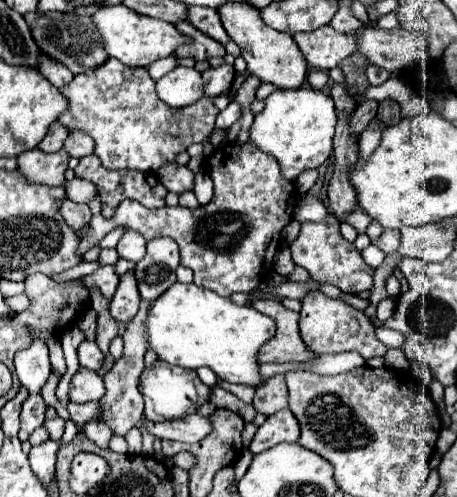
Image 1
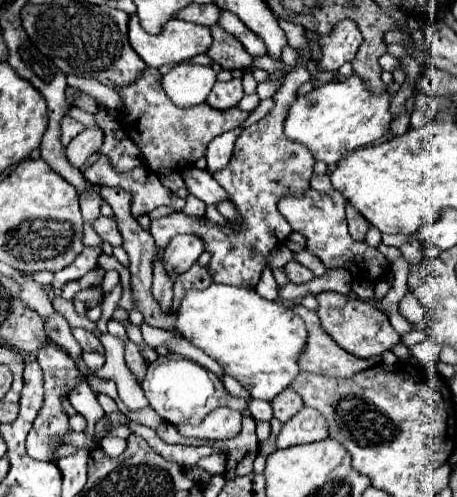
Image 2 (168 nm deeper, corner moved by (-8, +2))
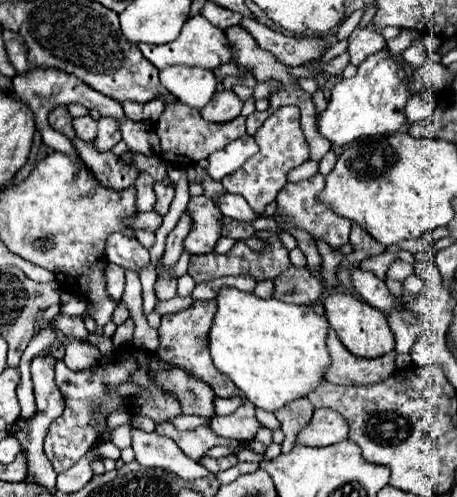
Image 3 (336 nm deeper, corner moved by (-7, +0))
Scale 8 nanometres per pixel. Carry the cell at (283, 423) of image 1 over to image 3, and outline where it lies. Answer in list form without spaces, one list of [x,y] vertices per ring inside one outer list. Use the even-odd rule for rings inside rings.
[[[319,408],[313,412],[313,418],[301,428],[295,438],[303,446],[331,446],[347,438],[347,422],[343,416],[329,408]]]

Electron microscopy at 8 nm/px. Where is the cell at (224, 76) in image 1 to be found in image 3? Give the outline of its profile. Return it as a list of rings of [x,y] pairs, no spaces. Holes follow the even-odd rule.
[[[233,90],[217,92],[211,102],[201,110],[201,116],[209,122],[229,122],[241,114],[243,100]]]

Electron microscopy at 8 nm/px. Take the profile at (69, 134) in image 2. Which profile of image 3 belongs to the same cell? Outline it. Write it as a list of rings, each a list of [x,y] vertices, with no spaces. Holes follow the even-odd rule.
[[[91,116],[73,118],[73,130],[81,140],[91,142],[95,138],[95,134],[97,134],[97,122]]]

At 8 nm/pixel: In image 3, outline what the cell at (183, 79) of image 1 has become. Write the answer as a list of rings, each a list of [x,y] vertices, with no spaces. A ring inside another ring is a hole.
[[[171,66],[159,72],[161,84],[185,106],[201,110],[215,94],[215,76],[205,68]]]

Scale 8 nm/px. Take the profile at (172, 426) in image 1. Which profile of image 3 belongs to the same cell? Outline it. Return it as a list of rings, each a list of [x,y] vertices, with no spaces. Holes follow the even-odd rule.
[[[245,402],[229,416],[213,416],[209,420],[209,428],[217,436],[233,440],[253,440],[259,426],[261,424],[255,418],[255,406],[251,402]]]

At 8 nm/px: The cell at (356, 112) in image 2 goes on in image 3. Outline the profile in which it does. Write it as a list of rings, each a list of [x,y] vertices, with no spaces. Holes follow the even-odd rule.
[[[381,50],[361,62],[353,78],[341,80],[333,86],[327,108],[317,114],[317,132],[321,132],[333,148],[349,146],[359,138],[393,134],[407,122],[403,108],[409,98],[407,70],[399,58]]]

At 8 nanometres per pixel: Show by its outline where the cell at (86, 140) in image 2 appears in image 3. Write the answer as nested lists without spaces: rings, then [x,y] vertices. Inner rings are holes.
[[[101,118],[101,120],[99,120],[99,128],[97,128],[97,136],[95,136],[95,140],[93,140],[95,150],[107,152],[107,150],[111,150],[119,140],[121,140],[119,124],[117,124],[113,118]]]

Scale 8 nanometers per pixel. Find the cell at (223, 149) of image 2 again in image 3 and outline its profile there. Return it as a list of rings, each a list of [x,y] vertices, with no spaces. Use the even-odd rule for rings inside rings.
[[[245,134],[239,140],[233,140],[227,148],[221,148],[219,152],[213,152],[209,156],[207,172],[213,180],[221,180],[223,176],[241,168],[241,164],[257,152],[259,152],[259,146],[255,144],[255,140],[249,134]]]

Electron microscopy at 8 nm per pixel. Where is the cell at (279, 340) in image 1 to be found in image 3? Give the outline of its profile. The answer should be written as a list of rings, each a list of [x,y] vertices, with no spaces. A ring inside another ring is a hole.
[[[331,328],[327,334],[327,350],[331,356],[331,364],[325,372],[325,380],[333,384],[375,384],[379,380],[385,380],[395,370],[395,350],[373,360],[357,358],[339,342],[337,334]]]

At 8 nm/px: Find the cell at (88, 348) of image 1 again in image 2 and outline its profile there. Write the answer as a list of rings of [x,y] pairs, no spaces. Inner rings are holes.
[[[74,328],[72,334],[74,334],[74,338],[78,340],[78,344],[82,346],[84,352],[104,352],[102,346],[100,346],[100,340],[92,332],[88,332],[84,328]]]

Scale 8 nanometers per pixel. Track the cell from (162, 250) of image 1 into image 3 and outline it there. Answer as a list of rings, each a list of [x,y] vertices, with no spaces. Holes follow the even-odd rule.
[[[195,196],[189,200],[187,212],[197,214],[197,224],[185,238],[185,252],[191,256],[211,252],[221,232],[219,208],[207,196]]]

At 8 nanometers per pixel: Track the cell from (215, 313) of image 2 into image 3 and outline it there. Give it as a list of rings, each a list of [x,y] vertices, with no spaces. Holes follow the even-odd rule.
[[[223,286],[217,296],[217,312],[213,326],[209,330],[209,350],[219,372],[227,374],[233,384],[243,392],[247,400],[255,406],[275,412],[277,408],[289,404],[295,398],[307,396],[321,380],[329,364],[329,354],[325,346],[329,322],[323,316],[317,316],[309,306],[285,304],[281,300],[257,298],[255,294],[241,292],[237,288]]]

